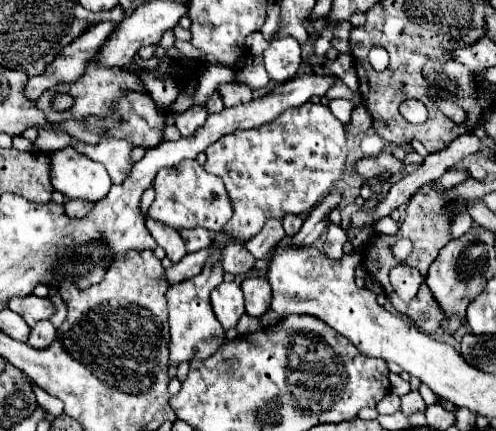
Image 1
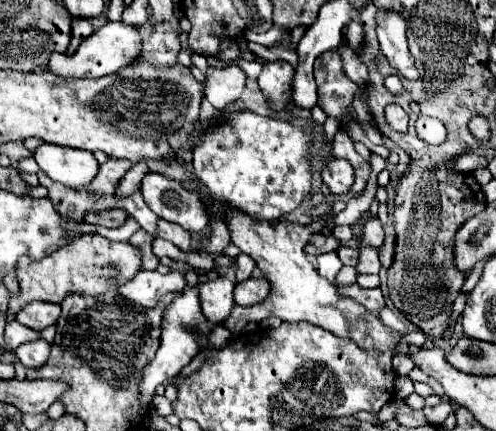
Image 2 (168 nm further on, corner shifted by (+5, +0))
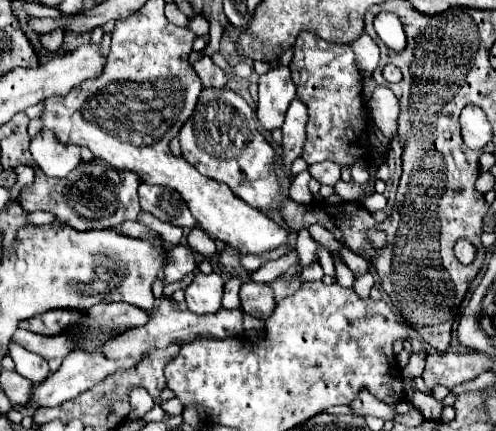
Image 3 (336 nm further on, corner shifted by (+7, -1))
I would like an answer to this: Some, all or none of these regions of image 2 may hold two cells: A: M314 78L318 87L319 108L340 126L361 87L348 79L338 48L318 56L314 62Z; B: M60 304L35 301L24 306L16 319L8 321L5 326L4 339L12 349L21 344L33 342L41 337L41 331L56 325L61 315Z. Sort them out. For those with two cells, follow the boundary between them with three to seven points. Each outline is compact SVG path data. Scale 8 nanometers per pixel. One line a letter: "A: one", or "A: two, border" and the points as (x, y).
A: one
B: two, border (15, 319), (28, 327), (40, 333)

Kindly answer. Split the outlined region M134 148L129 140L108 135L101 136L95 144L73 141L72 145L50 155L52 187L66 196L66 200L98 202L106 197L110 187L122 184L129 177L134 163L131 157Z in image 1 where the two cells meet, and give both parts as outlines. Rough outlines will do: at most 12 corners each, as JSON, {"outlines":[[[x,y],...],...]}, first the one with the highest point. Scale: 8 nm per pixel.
{"outlines":[[[104,135],[71,146],[102,164],[112,185],[133,168],[129,140]],[[73,148],[54,151],[51,181],[67,199],[95,203],[112,187],[106,168]]]}

